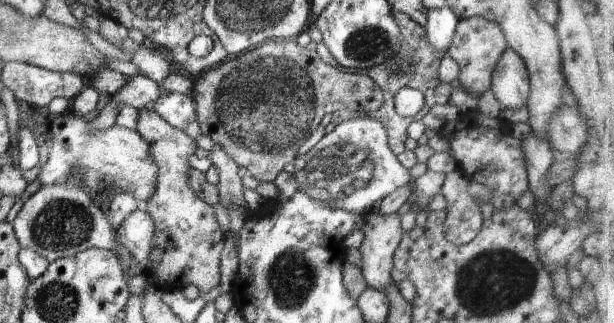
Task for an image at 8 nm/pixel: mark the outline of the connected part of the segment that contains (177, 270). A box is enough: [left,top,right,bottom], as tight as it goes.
[135,107,226,294]

